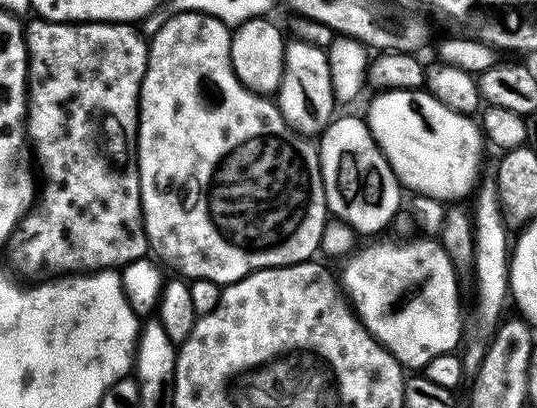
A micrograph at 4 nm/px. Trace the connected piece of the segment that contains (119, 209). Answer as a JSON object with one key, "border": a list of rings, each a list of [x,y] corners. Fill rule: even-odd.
{"border":[[[41,18],[35,19],[35,21],[34,25],[29,25],[26,33],[26,45],[30,47],[30,69],[33,71],[32,80],[34,82],[34,136],[38,136],[38,148],[42,148],[42,160],[46,160],[46,168],[50,168],[50,176],[54,176],[54,180],[58,180],[58,184],[62,184],[62,192],[45,190],[44,202],[39,203],[34,211],[23,219],[20,225],[20,232],[21,235],[26,235],[26,241],[22,244],[22,256],[26,259],[28,267],[47,268],[50,274],[93,274],[107,270],[124,269],[129,264],[135,264],[137,260],[147,259],[152,252],[150,239],[146,233],[144,214],[142,213],[142,191],[140,190],[140,174],[138,173],[138,107],[140,106],[140,98],[142,97],[142,87],[144,86],[146,71],[148,70],[148,62],[150,61],[150,46],[147,37],[141,31],[138,33],[136,30],[137,27],[129,24],[52,24],[49,20],[43,20]],[[98,140],[106,140],[106,164],[102,164],[102,152],[98,152]]]}

